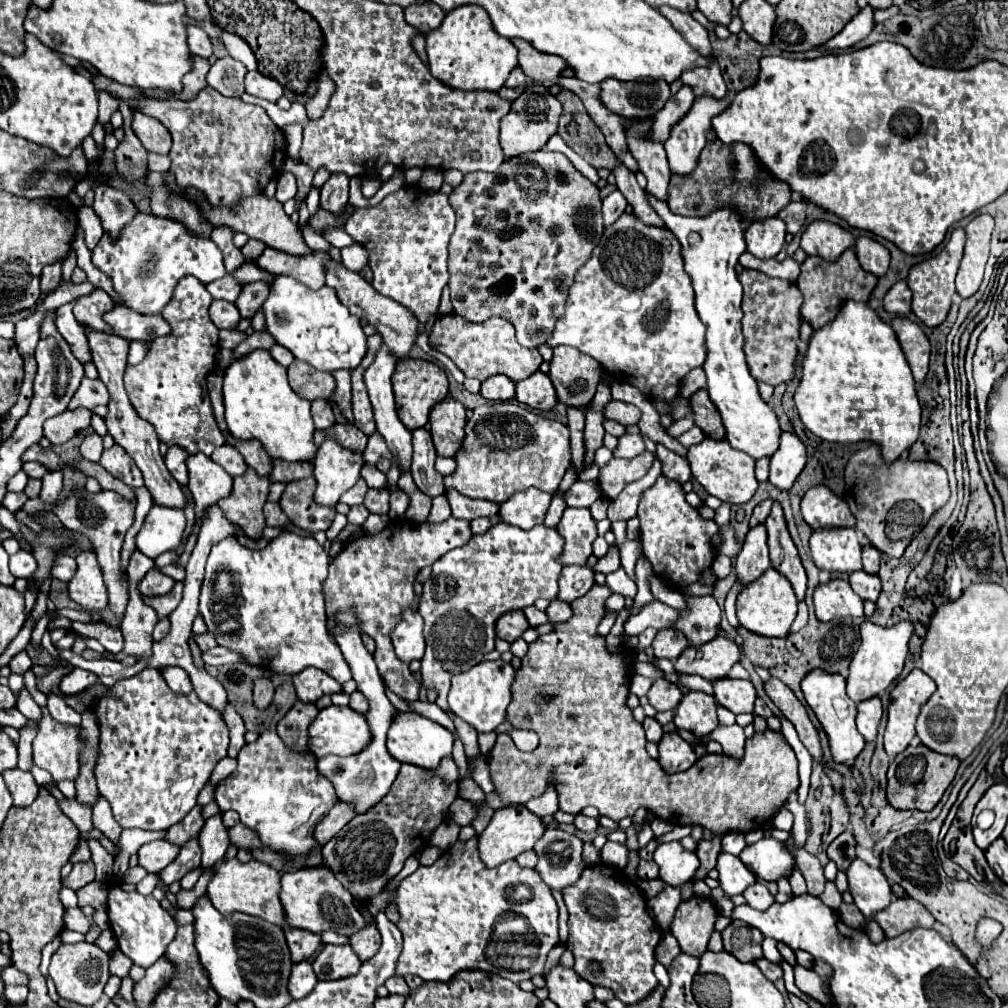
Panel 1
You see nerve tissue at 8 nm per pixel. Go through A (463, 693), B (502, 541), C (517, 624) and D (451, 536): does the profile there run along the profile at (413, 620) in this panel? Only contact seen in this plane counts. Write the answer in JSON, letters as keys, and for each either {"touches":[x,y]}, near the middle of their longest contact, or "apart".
{"A":"apart","B":{"touches":[423,630]},"C":"apart","D":{"touches":[392,630]}}

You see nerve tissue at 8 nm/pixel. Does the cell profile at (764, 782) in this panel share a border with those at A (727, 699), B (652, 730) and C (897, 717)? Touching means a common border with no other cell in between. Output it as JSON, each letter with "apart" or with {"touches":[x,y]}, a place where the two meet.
{"A":"apart","B":{"touches":[644,732]},"C":"apart"}

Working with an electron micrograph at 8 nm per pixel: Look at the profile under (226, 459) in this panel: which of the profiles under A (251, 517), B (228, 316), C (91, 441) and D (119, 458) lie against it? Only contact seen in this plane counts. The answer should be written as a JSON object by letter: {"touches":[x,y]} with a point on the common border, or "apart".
{"A":{"touches":[242,474]},"B":"apart","C":"apart","D":"apart"}

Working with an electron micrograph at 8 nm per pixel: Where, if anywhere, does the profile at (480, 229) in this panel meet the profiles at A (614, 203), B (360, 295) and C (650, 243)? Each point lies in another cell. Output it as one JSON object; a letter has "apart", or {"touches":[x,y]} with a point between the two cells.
{"A":{"touches":[602,213]},"B":"apart","C":{"touches":[572,284]}}

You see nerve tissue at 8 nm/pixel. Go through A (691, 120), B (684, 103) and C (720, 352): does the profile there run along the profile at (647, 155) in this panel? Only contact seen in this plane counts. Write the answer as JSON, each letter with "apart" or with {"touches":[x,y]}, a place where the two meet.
{"A":{"touches":[667,159]},"B":{"touches":[649,138]},"C":{"touches":[655,198]}}

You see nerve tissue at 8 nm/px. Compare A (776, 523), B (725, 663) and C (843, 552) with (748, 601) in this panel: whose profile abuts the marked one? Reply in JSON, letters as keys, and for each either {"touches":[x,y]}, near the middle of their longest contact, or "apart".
{"A":{"touches":[787,581]},"B":"apart","C":"apart"}

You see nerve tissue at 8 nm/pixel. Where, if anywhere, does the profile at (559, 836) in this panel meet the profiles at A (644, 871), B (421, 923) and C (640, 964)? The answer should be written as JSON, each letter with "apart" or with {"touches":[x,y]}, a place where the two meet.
{"A":"apart","B":{"touches":[542,879]},"C":{"touches":[574,882]}}

